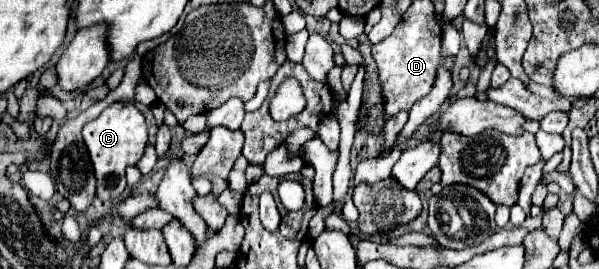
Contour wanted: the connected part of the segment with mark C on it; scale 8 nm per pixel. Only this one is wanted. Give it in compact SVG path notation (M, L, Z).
M131 101L113 103L95 121L83 127L83 141L97 179L97 197L105 203L117 199L125 191L125 167L135 165L147 145L147 125L143 113Z

